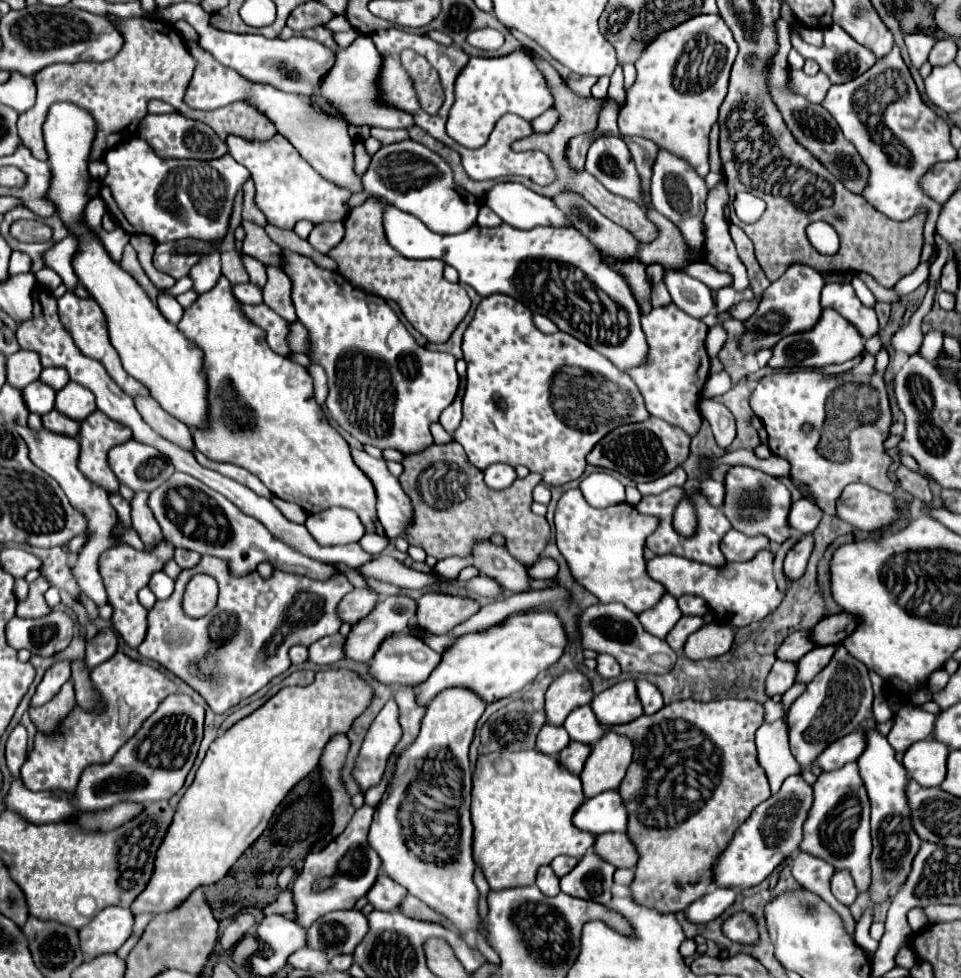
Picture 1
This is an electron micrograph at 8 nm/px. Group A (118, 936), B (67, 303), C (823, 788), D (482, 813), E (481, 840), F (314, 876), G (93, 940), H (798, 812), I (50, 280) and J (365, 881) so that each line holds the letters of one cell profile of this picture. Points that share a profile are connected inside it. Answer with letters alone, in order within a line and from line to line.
A G
B
C
D E
F J
H
I

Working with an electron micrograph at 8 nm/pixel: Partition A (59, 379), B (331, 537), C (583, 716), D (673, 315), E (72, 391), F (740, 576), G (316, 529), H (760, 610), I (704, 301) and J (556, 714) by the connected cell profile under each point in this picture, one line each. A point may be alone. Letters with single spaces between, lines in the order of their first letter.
A
B G
C
D
E
F H
I
J

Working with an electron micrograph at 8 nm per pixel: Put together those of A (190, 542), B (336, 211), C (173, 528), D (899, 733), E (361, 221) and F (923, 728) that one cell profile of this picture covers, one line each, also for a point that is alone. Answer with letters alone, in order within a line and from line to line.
A C
B
D F
E

